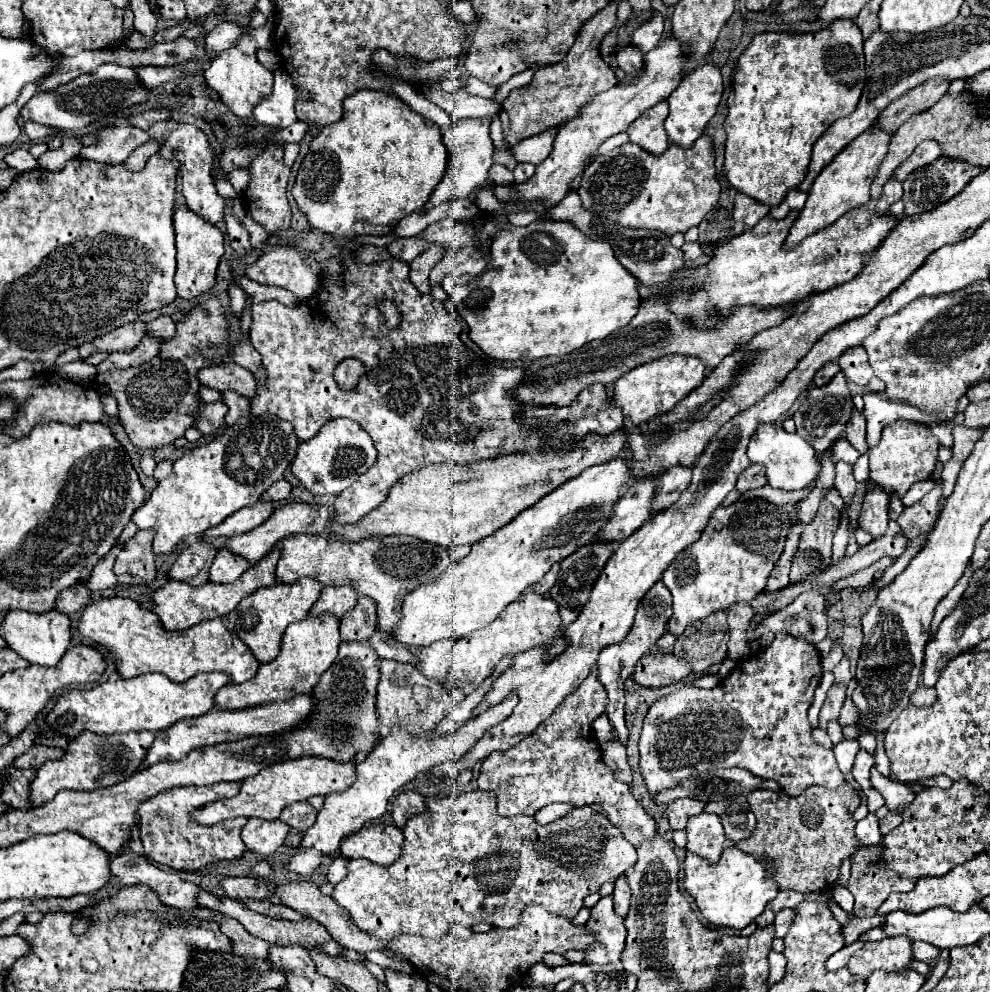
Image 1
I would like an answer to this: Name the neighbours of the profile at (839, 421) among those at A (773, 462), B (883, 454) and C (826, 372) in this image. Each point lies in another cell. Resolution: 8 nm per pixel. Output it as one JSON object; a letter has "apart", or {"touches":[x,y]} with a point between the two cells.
{"A":{"touches":[808,444]},"B":"apart","C":{"touches":[827,382]}}

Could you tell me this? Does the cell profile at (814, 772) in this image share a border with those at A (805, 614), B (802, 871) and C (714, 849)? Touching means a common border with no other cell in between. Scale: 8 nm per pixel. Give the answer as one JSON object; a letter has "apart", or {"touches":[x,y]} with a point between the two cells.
{"A":{"touches":[795,637]},"B":{"touches":[810,787]},"C":"apart"}

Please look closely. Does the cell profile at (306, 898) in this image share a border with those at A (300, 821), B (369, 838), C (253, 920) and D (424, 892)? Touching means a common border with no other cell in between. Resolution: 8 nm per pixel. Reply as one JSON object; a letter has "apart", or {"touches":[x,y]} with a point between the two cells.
{"A":"apart","B":"apart","C":{"touches":[326,928]},"D":{"touches":[355,922]}}

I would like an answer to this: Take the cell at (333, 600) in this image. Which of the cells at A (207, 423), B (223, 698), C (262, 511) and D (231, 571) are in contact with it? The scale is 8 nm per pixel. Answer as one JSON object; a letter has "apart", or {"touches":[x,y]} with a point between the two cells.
{"A":"apart","B":{"touches":[323,615]},"C":"apart","D":"apart"}

